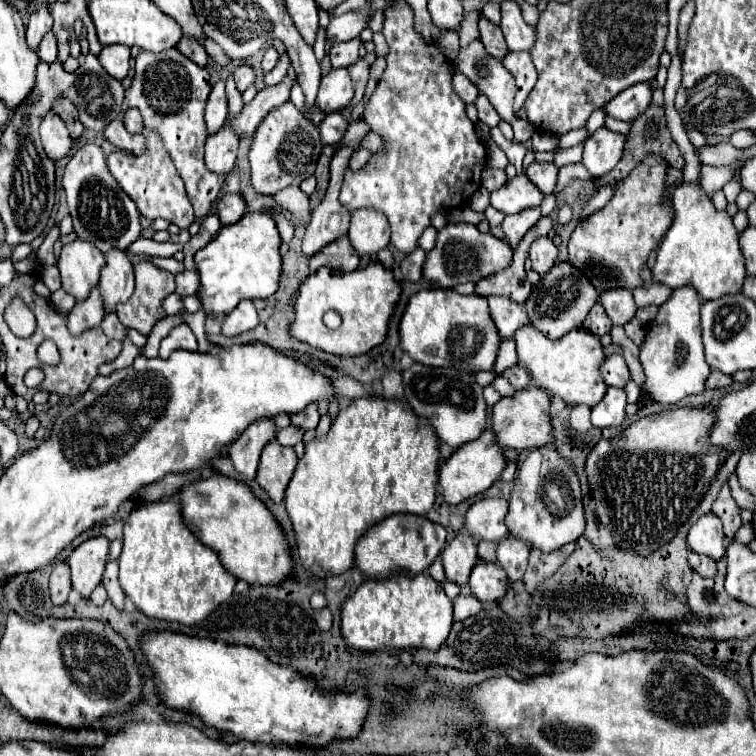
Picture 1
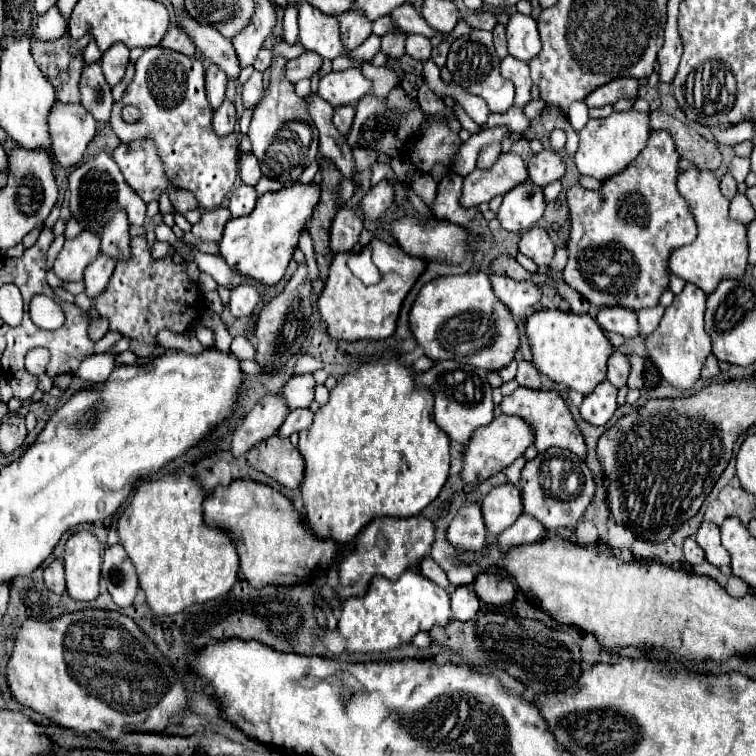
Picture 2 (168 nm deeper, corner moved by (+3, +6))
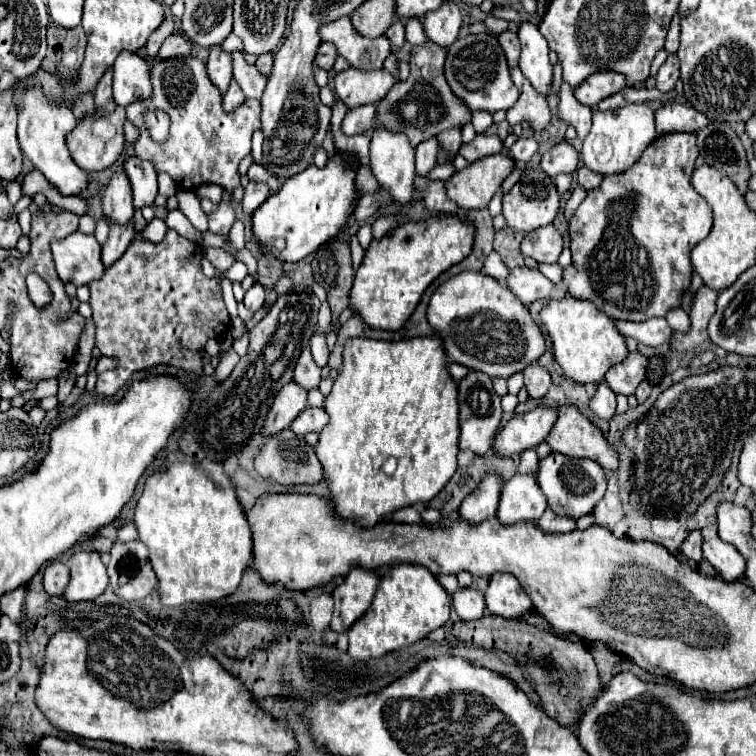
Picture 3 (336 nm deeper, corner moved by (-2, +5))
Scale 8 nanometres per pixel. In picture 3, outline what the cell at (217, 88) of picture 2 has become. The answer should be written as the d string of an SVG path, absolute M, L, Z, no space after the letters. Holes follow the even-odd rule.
M221 47L211 49L209 61L207 61L207 73L209 73L211 83L221 93L225 93L229 89L229 83L231 83L231 77L233 77L231 75L231 59L229 59L229 53L225 53Z

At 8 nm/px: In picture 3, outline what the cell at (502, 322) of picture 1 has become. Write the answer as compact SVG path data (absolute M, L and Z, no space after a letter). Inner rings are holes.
M515 267L511 269L509 277L503 281L505 287L525 305L529 307L533 301L553 299L555 283L551 283L541 271L531 271L527 267Z

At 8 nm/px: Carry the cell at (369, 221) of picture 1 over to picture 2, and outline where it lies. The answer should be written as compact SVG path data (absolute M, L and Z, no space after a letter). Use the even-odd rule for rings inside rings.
M378 182L370 186L368 194L360 200L360 210L368 220L380 220L394 202L394 186L390 182Z

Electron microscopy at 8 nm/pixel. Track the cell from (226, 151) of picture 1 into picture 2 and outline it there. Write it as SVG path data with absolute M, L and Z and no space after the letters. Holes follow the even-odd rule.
M224 100L222 106L214 112L214 130L218 136L226 136L236 128L238 116L236 116L236 108L230 100Z

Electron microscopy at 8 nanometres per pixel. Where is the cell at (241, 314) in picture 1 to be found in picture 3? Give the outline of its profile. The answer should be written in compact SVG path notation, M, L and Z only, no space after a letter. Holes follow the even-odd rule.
M255 283L247 293L245 293L245 299L243 299L243 305L255 313L257 309L261 309L265 303L265 289L261 287L261 283Z

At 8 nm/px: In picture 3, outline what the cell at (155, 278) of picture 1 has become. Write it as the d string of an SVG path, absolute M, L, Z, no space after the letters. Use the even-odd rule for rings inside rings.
M169 229L161 243L133 241L123 253L123 257L117 263L113 263L113 267L109 267L101 279L89 283L89 305L93 309L93 321L97 327L95 345L99 347L101 355L119 359L119 367L115 371L105 371L99 375L97 393L111 397L117 393L121 385L129 381L131 373L161 363L181 367L185 371L195 371L197 375L203 371L201 357L207 339L225 337L229 331L231 317L223 303L219 283L201 271L201 257L203 251L199 245L187 241L177 231Z

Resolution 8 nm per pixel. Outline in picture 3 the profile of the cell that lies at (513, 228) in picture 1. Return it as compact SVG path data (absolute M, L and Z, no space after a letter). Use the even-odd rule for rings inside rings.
M525 171L503 197L503 217L515 231L533 231L549 225L559 211L559 195L553 181L541 171Z

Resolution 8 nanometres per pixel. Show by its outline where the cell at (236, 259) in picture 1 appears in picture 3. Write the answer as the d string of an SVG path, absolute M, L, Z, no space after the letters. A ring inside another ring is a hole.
M329 159L323 169L311 165L305 171L289 177L283 187L253 213L253 237L263 243L263 255L273 255L281 263L297 263L341 231L347 217L353 213L355 199L357 191L353 191L353 171L349 167L341 167L337 159Z

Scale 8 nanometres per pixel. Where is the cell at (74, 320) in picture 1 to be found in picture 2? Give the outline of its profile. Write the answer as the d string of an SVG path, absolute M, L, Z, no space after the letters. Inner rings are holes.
M98 254L96 260L86 268L84 272L84 282L86 282L86 294L90 298L96 298L100 292L104 292L112 272L114 272L116 262L108 258L106 254Z

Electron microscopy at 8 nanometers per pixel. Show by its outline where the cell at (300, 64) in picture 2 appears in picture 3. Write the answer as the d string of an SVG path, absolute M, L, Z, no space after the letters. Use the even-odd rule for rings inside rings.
M321 43L319 49L317 49L317 57L315 57L315 63L325 69L325 71L331 71L333 69L333 63L337 59L337 51L333 51L333 45L329 43Z

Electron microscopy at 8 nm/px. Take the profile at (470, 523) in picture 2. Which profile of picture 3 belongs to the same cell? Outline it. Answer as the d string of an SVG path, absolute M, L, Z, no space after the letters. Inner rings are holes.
M487 475L485 481L461 503L459 515L467 525L479 525L491 519L497 511L497 499L501 495L503 481L497 475Z

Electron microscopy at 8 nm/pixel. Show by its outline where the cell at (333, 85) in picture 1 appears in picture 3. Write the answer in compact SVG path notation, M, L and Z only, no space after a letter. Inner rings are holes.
M349 67L347 71L341 71L333 79L333 91L335 95L349 107L361 107L367 103L377 103L377 99L385 97L385 91L395 85L395 77L385 71L361 71Z

